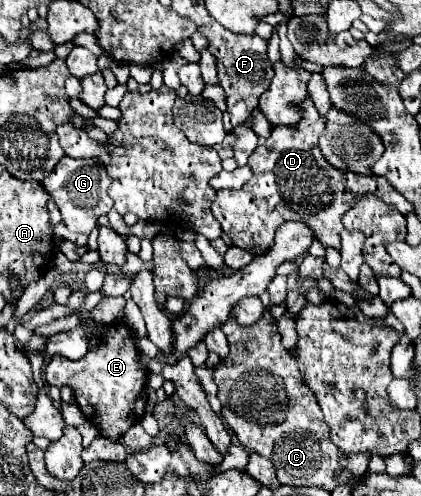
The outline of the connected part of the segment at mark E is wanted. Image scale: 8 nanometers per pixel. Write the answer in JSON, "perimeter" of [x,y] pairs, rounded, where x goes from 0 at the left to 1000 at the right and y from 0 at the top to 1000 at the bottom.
{"perimeter":[[[295,643],[261,651],[238,679],[238,692],[214,704],[190,728],[166,728],[147,716],[128,716],[105,744],[114,776],[162,776],[176,788],[181,813],[200,841],[223,853],[242,881],[280,889],[318,853],[328,853],[352,813],[352,748],[333,740],[333,712],[323,700],[318,667]]]}

